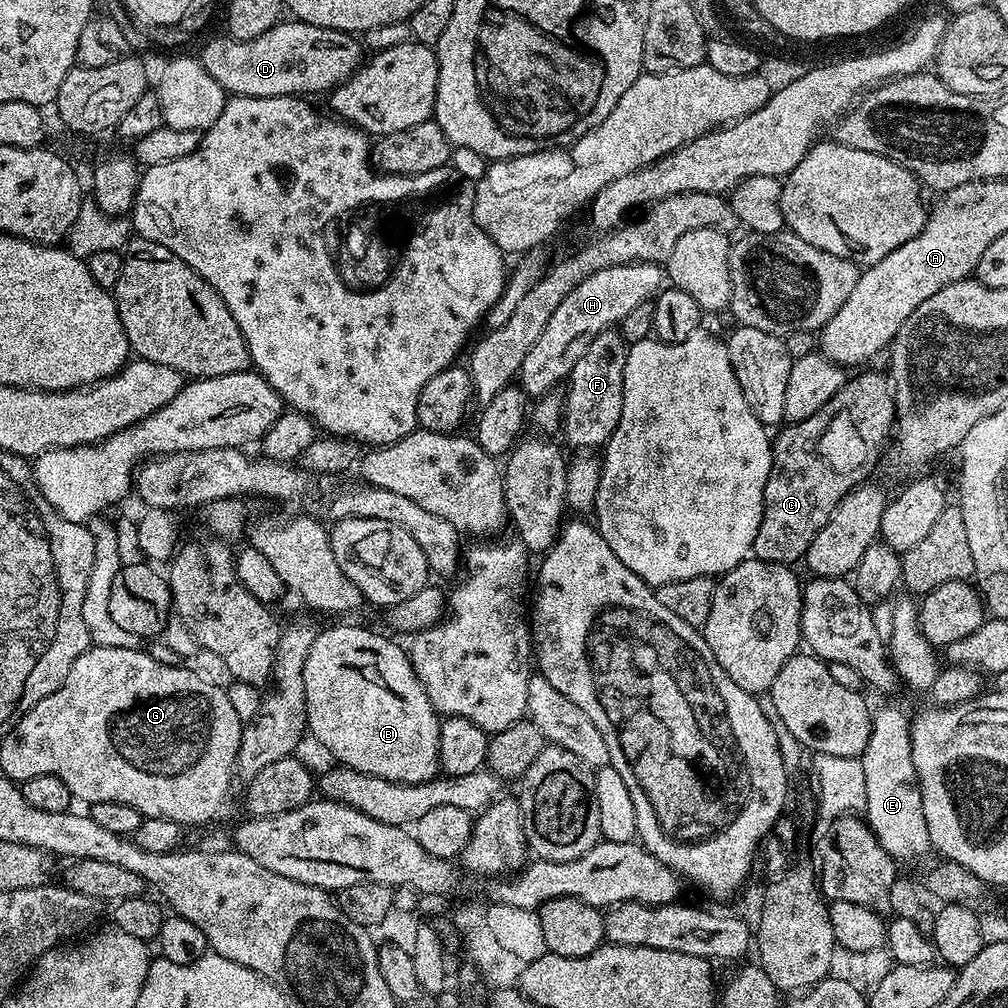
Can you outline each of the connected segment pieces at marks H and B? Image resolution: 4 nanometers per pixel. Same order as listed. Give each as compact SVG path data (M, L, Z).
M627 264L598 270L598 274L590 274L586 282L578 282L578 286L562 298L558 310L550 314L550 322L546 322L546 330L542 330L538 342L530 346L530 354L526 354L526 362L522 362L518 373L519 387L529 397L539 398L563 385L574 370L574 362L582 358L586 346L590 346L598 334L623 322L634 306L649 303L661 291L665 280L665 269L659 264Z
M336 624L333 628L317 631L314 646L310 648L310 654L306 654L306 662L302 670L302 682L304 683L304 715L306 728L312 731L312 736L333 756L337 765L345 768L353 768L362 774L370 774L378 778L386 778L390 782L399 784L425 784L427 780L437 775L440 766L440 721L436 708L430 702L428 692L422 686L422 682L414 674L412 661L408 653L402 647L399 648L392 640L387 640L380 632L371 632L368 628L359 628L356 624Z

